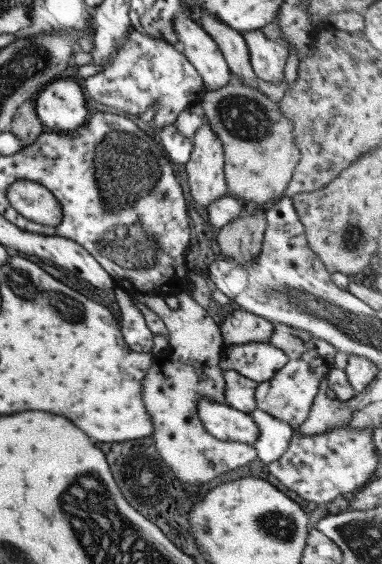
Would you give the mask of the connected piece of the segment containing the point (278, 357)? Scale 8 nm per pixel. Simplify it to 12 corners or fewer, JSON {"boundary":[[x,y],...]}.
{"boundary":[[265,342],[225,347],[222,372],[232,369],[259,383],[287,360]]}

